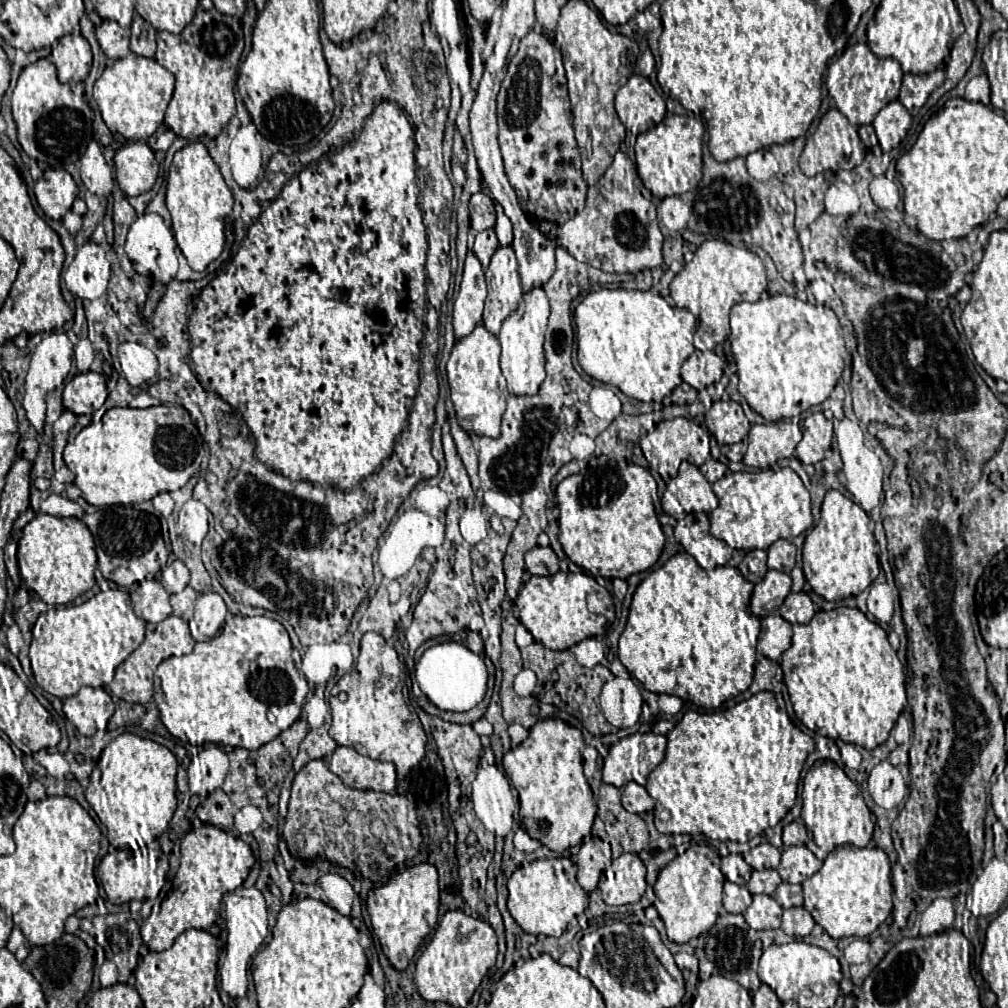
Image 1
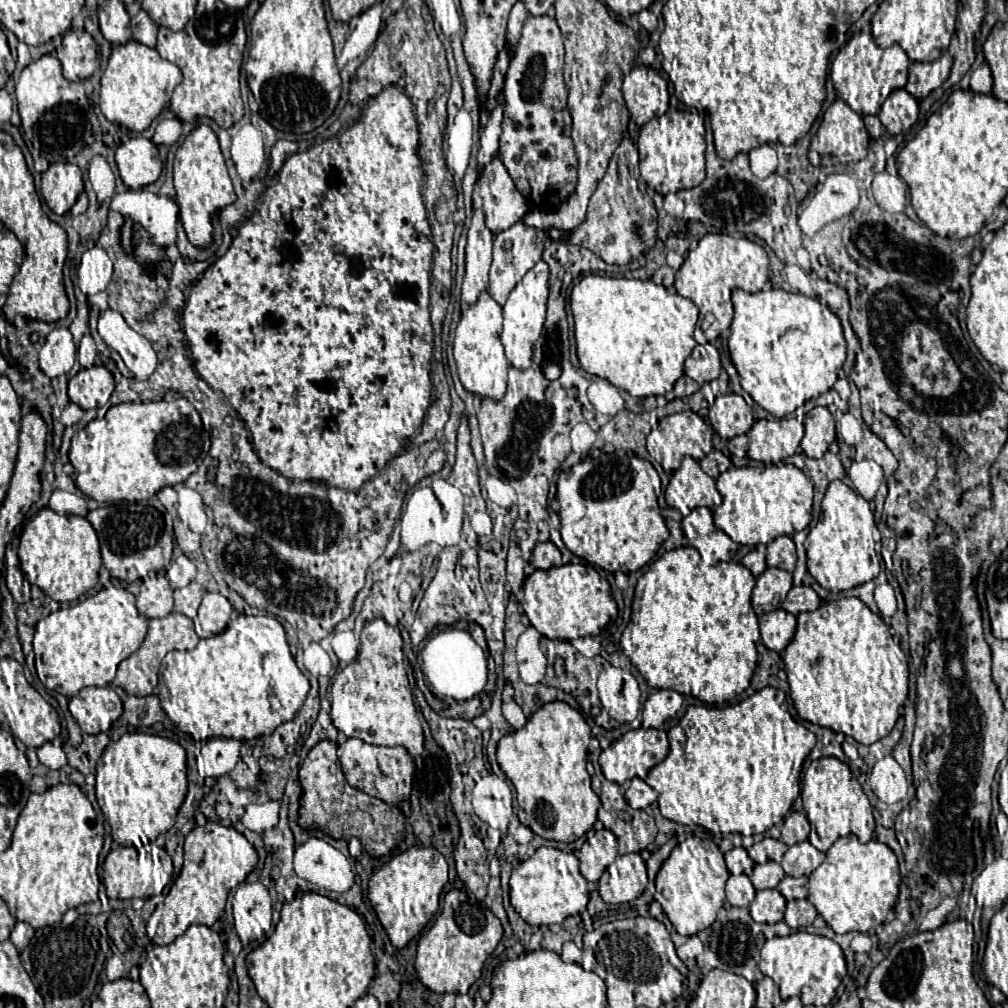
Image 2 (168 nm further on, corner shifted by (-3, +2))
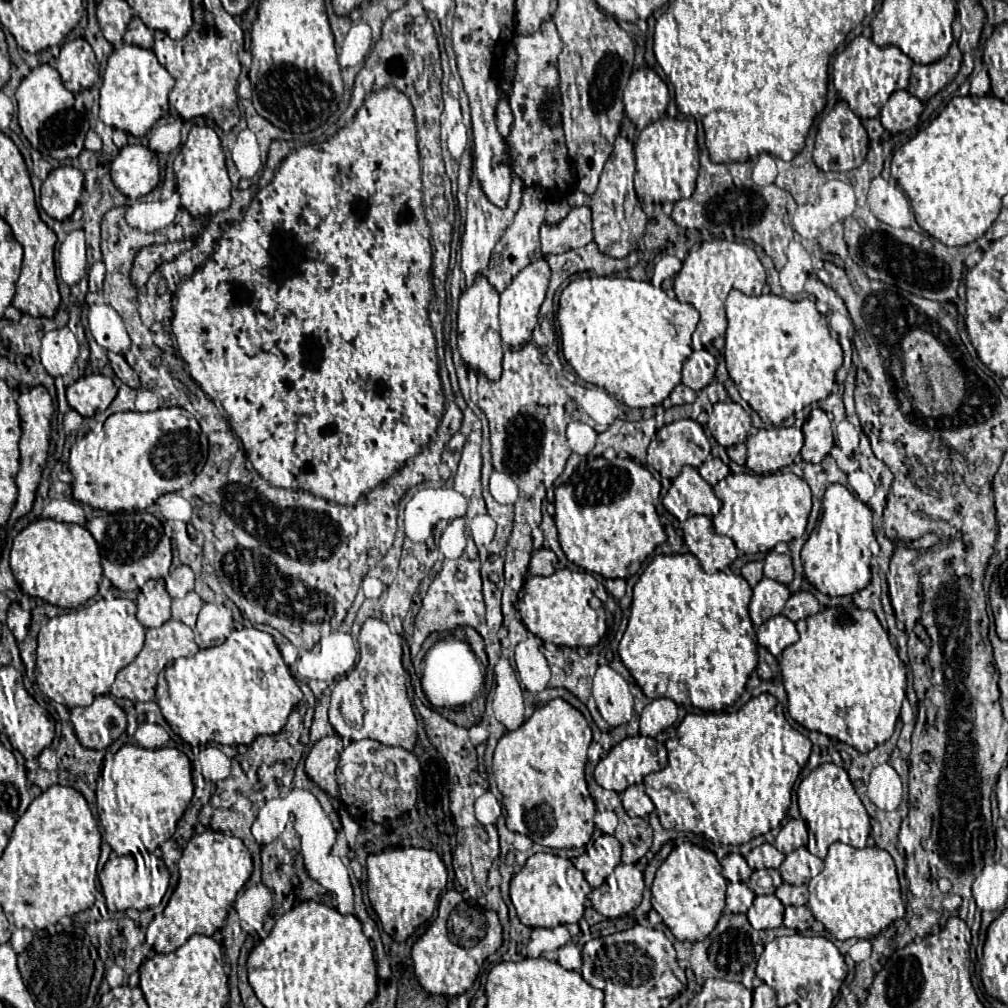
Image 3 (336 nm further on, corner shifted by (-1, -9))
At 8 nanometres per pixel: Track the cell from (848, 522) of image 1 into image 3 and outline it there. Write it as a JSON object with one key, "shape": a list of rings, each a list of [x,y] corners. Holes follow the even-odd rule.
{"shape":[[[829,484],[821,508],[823,512],[815,536],[809,536],[801,550],[805,578],[827,596],[845,596],[863,590],[871,580],[871,510],[843,484]]]}

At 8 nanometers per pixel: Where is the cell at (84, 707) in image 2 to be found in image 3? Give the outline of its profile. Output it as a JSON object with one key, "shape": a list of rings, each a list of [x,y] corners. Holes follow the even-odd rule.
{"shape":[[[109,694],[97,696],[91,706],[71,708],[71,722],[79,742],[91,750],[111,746],[127,728],[123,708]]]}

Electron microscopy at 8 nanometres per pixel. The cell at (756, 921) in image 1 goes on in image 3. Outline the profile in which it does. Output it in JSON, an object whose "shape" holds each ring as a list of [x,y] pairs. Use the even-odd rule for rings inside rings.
{"shape":[[[757,896],[747,912],[747,918],[755,930],[779,928],[783,924],[783,904],[777,896]]]}

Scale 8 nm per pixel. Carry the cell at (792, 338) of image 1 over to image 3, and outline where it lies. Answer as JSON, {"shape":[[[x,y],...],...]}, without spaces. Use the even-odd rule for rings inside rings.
{"shape":[[[731,290],[725,300],[727,334],[725,362],[741,398],[767,426],[779,426],[785,418],[813,402],[827,398],[835,384],[835,372],[843,364],[843,350],[831,338],[829,324],[809,298],[787,300],[775,294],[747,296]]]}

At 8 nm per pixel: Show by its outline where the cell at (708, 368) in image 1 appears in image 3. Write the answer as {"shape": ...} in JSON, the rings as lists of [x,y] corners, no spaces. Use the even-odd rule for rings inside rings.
{"shape":[[[697,350],[683,362],[683,380],[681,382],[697,392],[713,382],[715,368],[717,368],[715,356],[709,354],[707,350]]]}

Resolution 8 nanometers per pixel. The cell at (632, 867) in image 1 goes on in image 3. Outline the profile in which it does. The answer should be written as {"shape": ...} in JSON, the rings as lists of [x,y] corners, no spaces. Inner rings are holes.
{"shape":[[[621,864],[615,868],[611,880],[593,888],[587,896],[593,908],[605,918],[619,918],[629,914],[643,896],[643,872],[633,864]]]}

